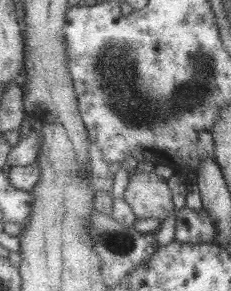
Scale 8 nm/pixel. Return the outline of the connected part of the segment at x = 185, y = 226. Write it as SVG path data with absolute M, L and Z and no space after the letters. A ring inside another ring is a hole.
M185 206L176 208L173 240L180 243L208 243L215 239L215 228L207 212L190 210Z

